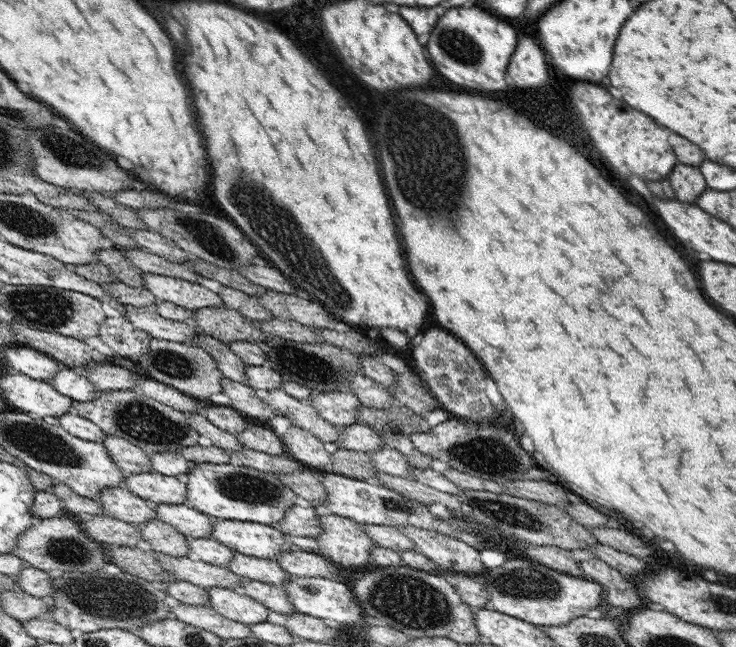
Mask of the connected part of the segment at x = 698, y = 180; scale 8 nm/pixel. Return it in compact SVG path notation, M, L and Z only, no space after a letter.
M676 164L667 176L675 199L686 205L695 205L694 200L707 188L699 170L691 165Z

